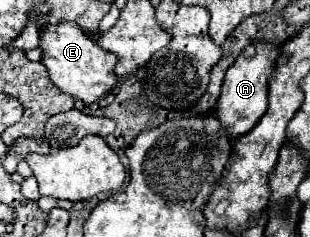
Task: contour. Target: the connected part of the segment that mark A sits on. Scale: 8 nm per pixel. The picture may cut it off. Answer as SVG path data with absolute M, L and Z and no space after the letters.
M255 41L237 57L233 67L227 69L219 101L215 105L215 117L221 123L221 127L227 131L231 141L247 133L263 117L267 109L267 81L275 69L277 55L279 55L277 47L269 47L267 43Z

